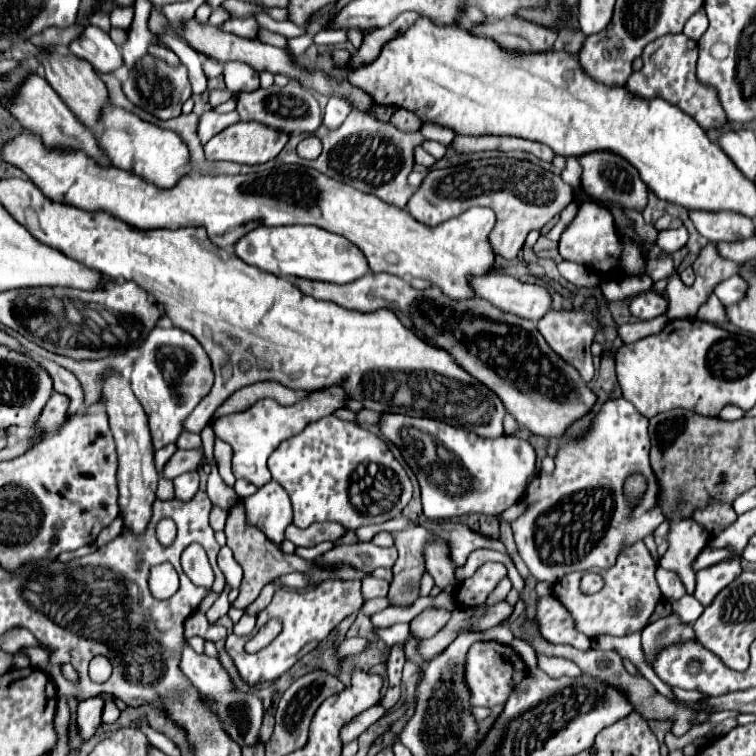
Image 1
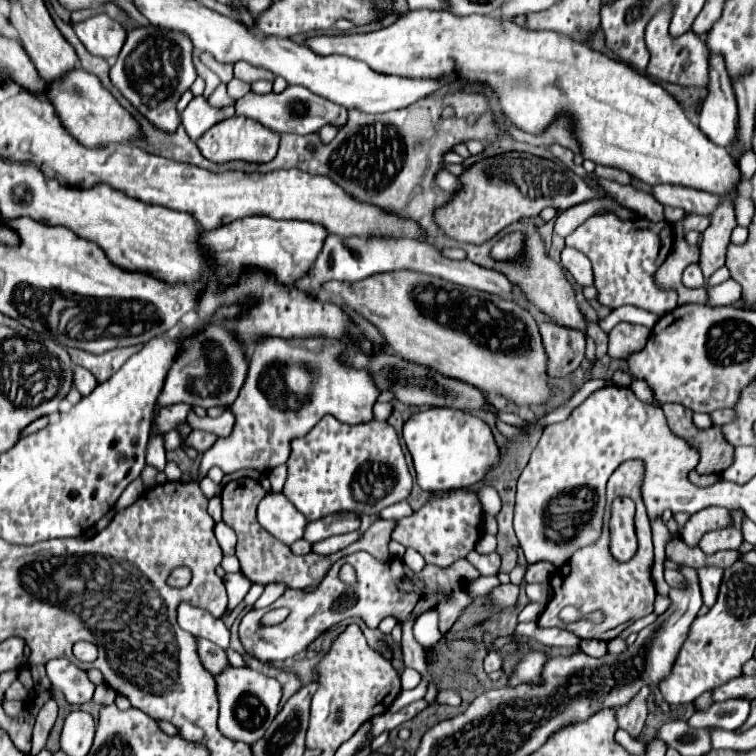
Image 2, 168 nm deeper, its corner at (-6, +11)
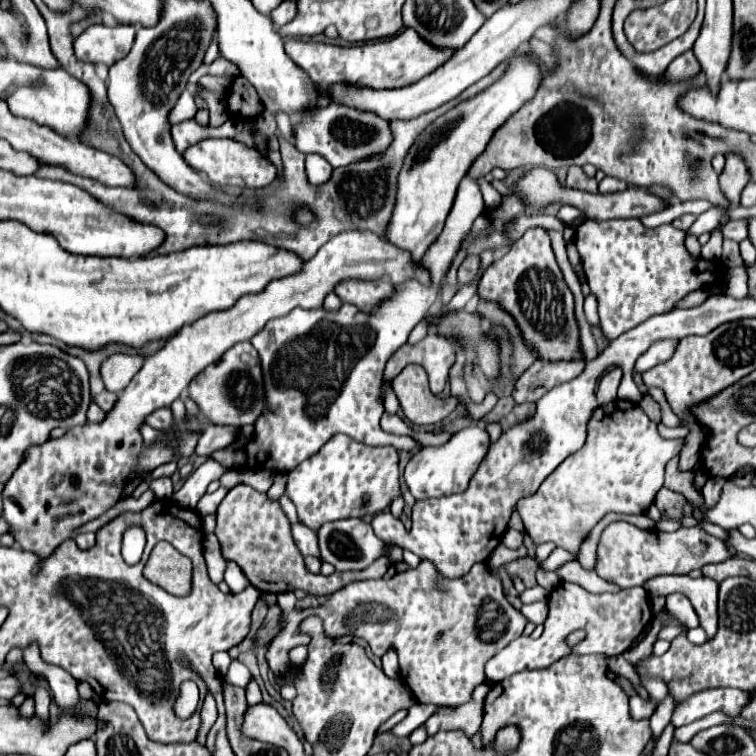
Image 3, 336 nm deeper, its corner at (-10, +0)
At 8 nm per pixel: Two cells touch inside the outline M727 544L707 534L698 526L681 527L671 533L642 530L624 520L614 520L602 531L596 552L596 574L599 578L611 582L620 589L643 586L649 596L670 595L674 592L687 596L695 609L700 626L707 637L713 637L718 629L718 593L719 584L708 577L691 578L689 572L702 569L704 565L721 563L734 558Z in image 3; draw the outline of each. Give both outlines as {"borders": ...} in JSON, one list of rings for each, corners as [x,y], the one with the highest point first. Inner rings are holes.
{"borders":[[[[614,520],[600,535],[594,571],[599,578],[625,589],[642,586],[655,576],[686,575],[704,565],[721,563],[734,556],[721,538],[707,534],[698,526],[681,527],[666,533],[656,528],[642,530],[624,520]]],[[[660,575],[648,579],[642,585],[649,596],[670,595],[674,592],[687,596],[695,609],[700,626],[707,637],[713,637],[718,629],[719,584],[708,577],[691,578],[686,575]]]]}

